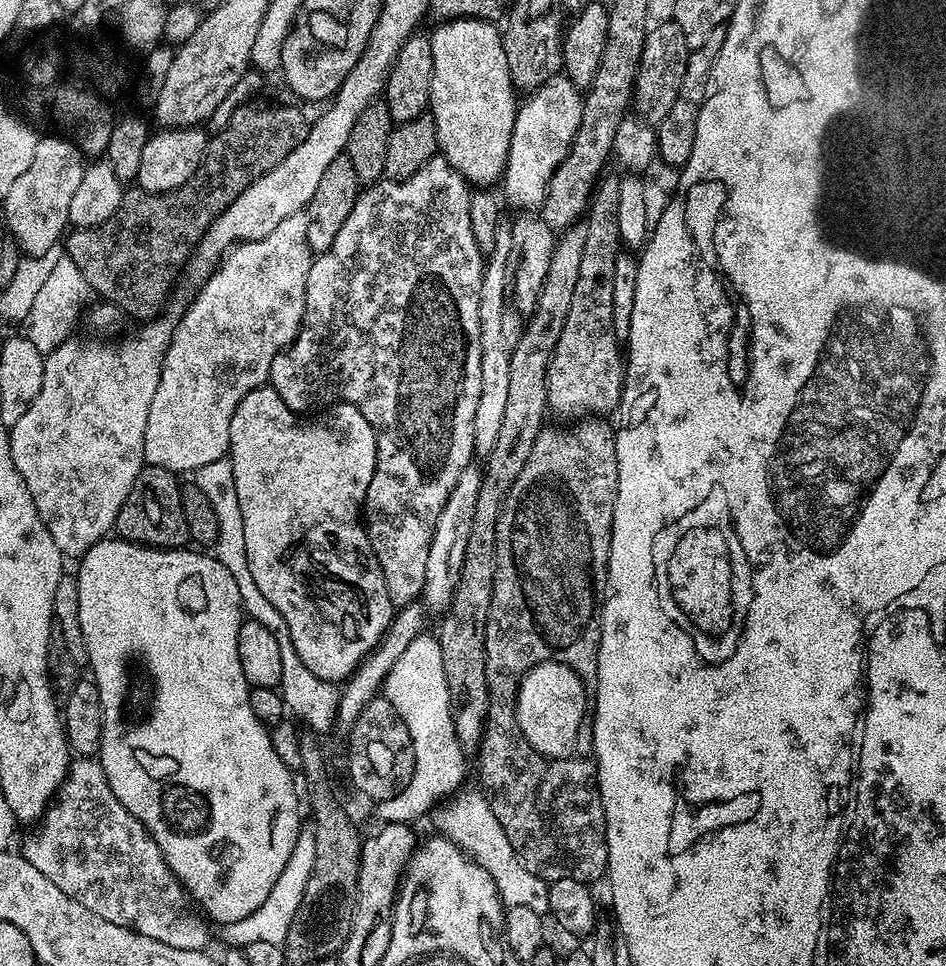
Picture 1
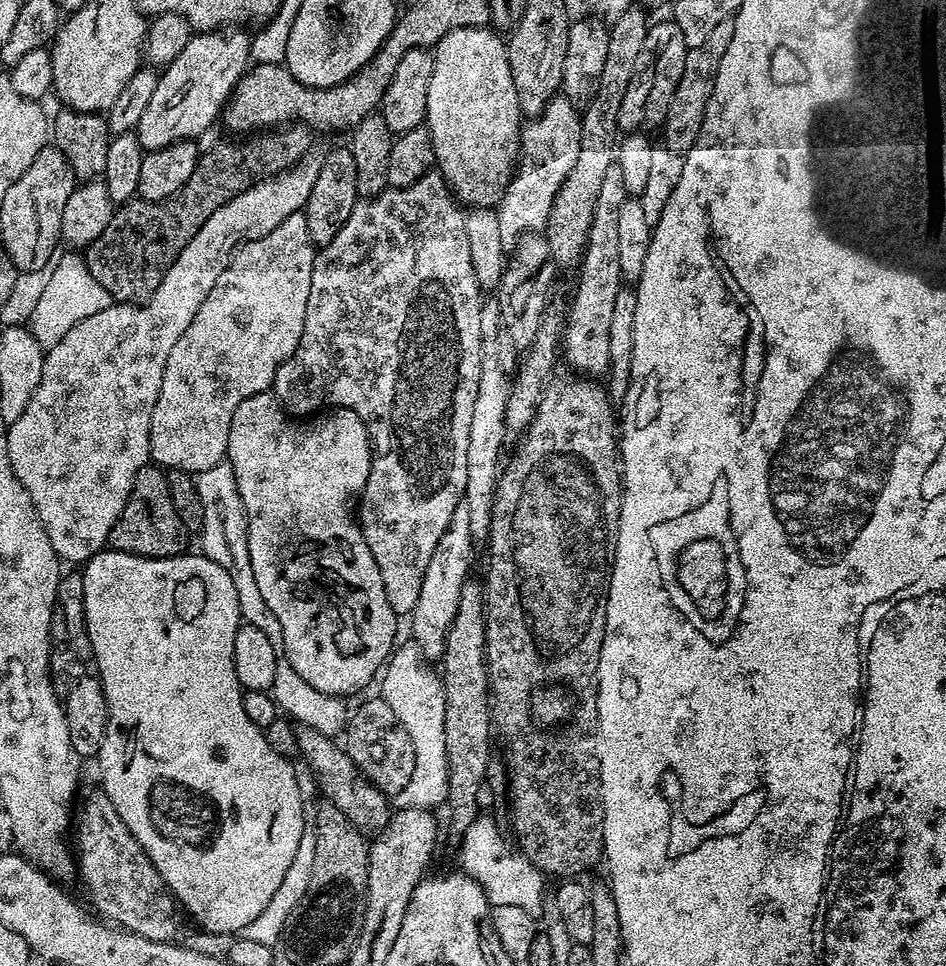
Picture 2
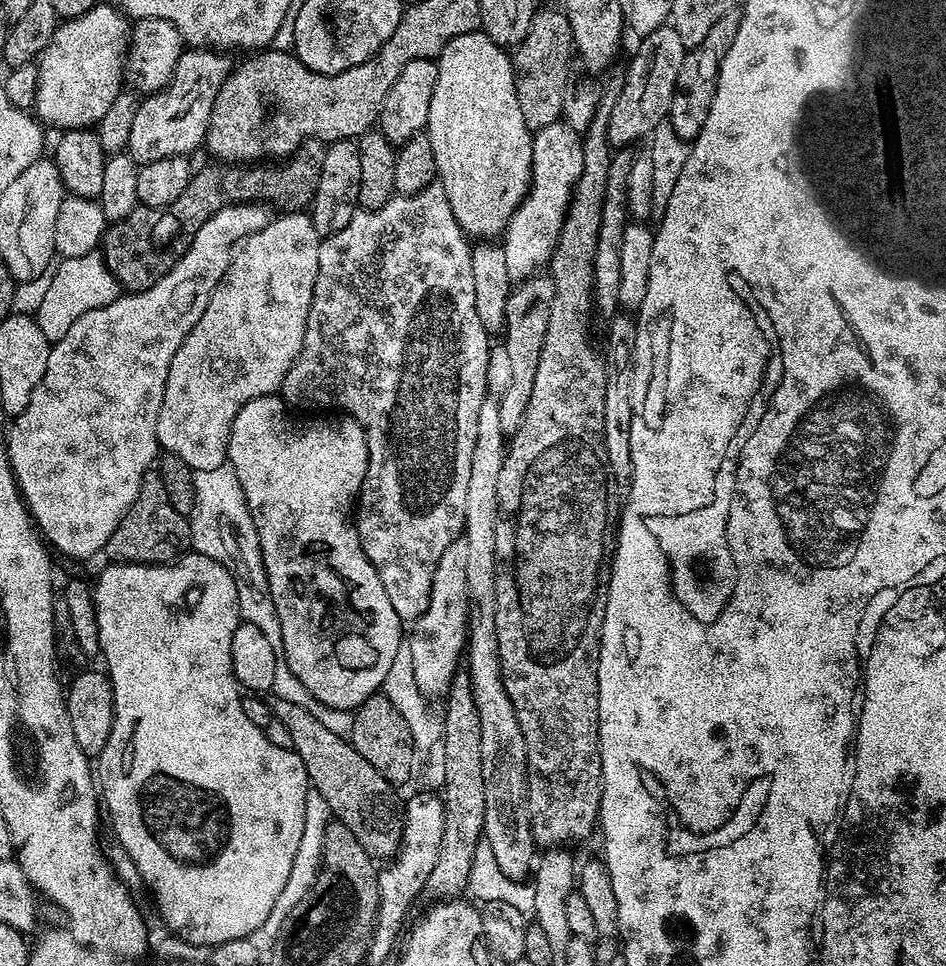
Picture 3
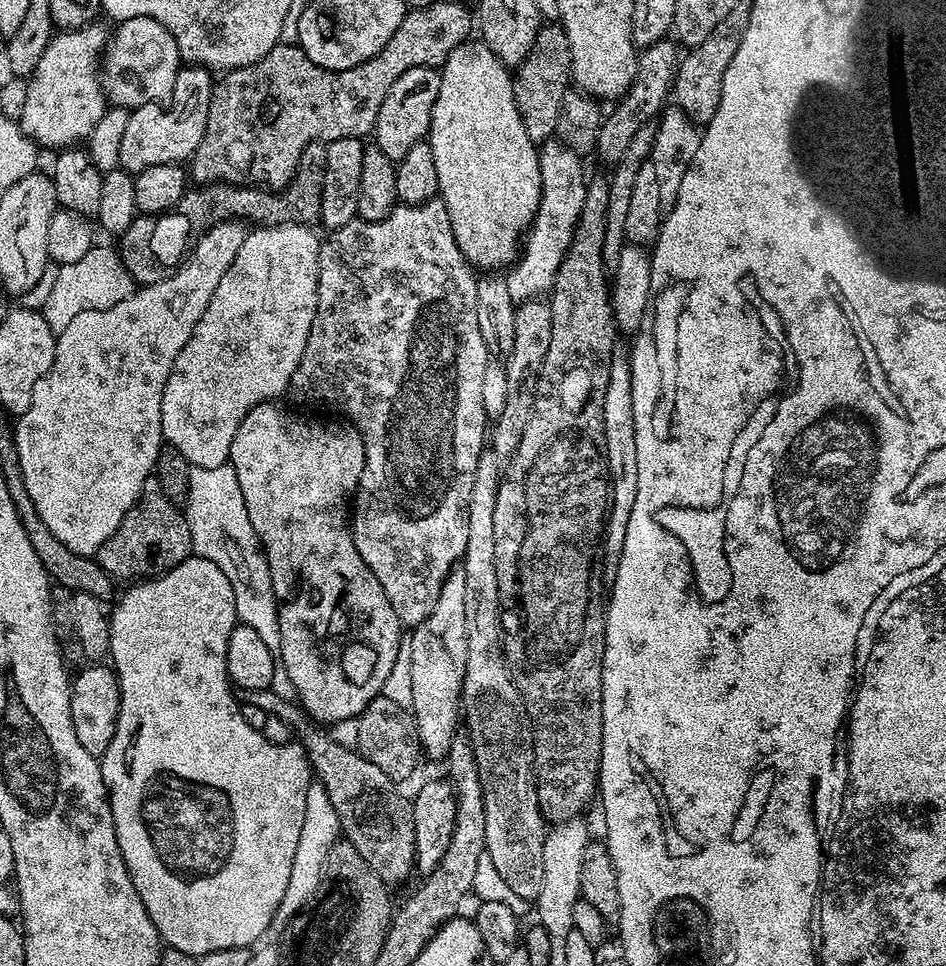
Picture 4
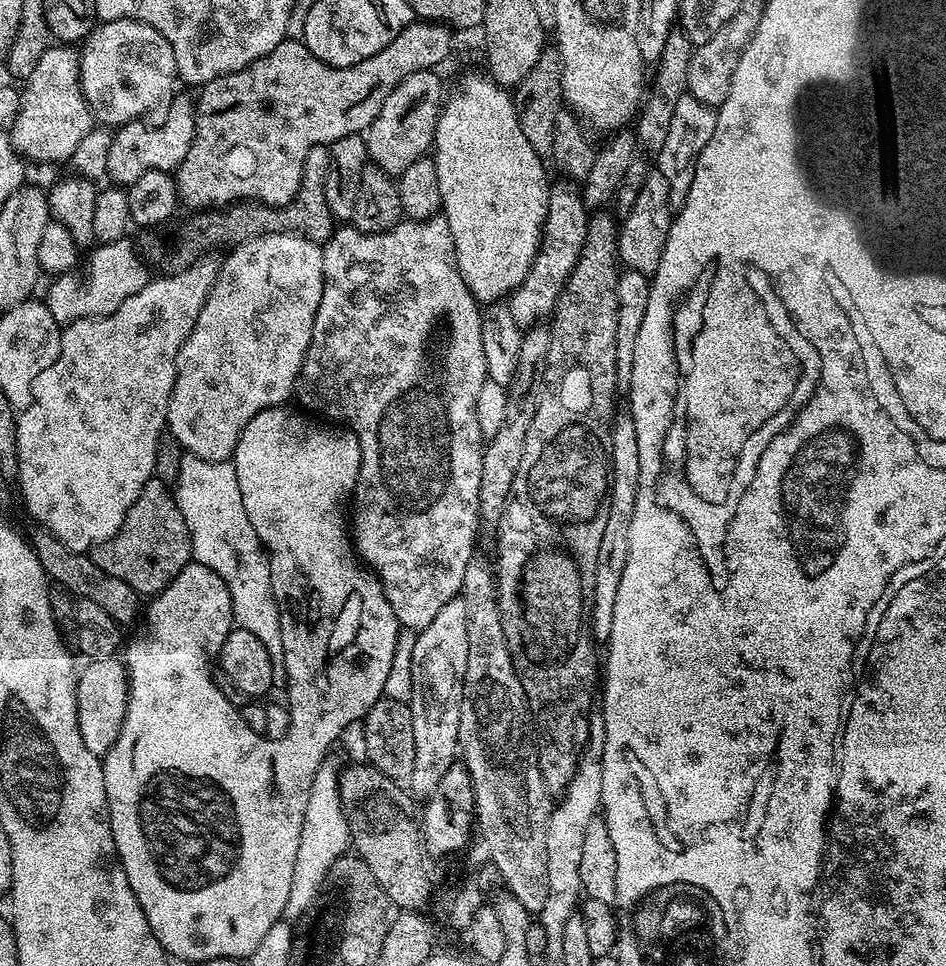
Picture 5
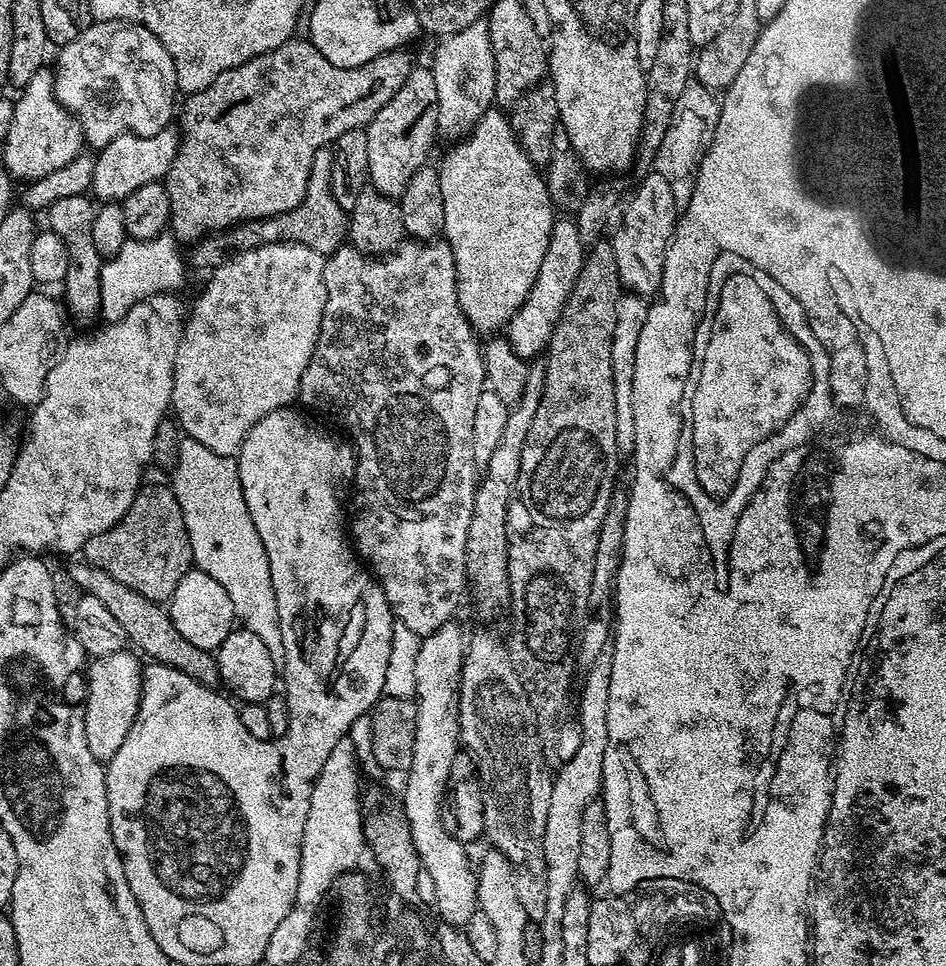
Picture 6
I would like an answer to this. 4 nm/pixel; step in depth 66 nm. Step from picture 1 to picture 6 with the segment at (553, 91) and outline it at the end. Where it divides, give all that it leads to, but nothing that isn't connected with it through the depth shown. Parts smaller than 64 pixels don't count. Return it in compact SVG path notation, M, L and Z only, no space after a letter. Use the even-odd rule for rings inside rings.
M560 219L553 223L550 242L546 246L546 258L542 258L538 278L534 278L534 286L530 286L530 294L526 294L526 302L522 302L520 309L512 315L506 325L507 340L525 362L539 357L536 355L540 351L541 355L552 341L556 324L570 298L570 290L574 290L574 282L584 265L586 245L584 239L580 237L580 227L576 225L575 219Z

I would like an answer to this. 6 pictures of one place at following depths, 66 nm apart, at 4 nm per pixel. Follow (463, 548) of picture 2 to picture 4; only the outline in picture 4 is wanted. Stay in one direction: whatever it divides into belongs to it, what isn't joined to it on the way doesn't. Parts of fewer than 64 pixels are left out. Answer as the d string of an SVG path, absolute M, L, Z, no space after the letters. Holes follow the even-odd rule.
M453 570L446 578L446 582L442 582L442 592L438 594L438 602L434 605L434 610L430 610L430 614L418 625L418 627L411 629L412 641L407 641L406 646L410 650L410 686L414 689L412 695L411 713L416 719L416 729L418 730L418 738L420 739L420 746L425 757L428 756L432 760L443 761L448 755L452 739L458 735L458 728L456 722L461 721L462 714L462 697L464 695L464 679L466 678L466 574L463 570Z

